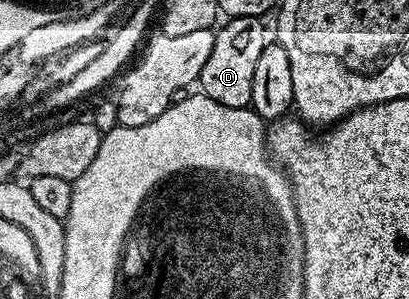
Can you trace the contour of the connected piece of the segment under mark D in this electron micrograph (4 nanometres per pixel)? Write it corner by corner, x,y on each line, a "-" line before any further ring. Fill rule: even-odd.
232,17
217,26
212,53
208,55
208,63
204,63
200,78
201,92
216,99
216,103
224,103
224,107
237,109
249,106
252,99
252,75
256,72
260,51
264,51
268,43
266,29
262,24
264,21
260,17

